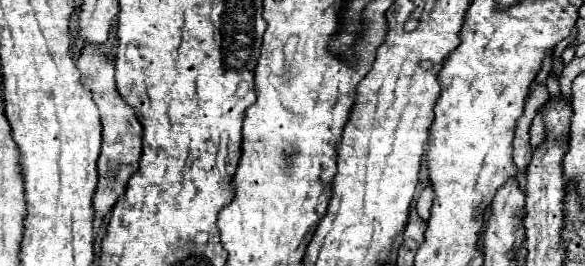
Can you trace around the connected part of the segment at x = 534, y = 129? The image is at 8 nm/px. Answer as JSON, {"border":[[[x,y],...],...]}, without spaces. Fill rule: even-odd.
{"border":[[[539,111],[533,119],[529,135],[530,145],[533,150],[535,150],[541,143],[543,143],[543,141],[545,141],[546,133],[542,119],[542,111]]]}

